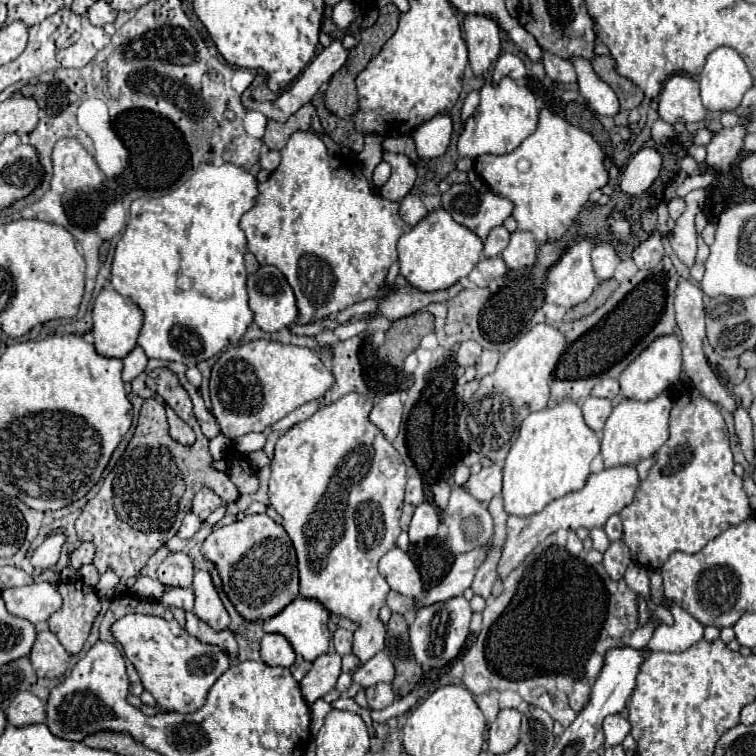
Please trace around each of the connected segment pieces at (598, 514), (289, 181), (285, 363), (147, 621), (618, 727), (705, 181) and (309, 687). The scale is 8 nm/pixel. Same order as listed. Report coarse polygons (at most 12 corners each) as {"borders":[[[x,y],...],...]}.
{"borders":[[[634,466],[590,474],[582,490],[508,516],[498,578],[546,536],[604,527],[632,502]],[[294,132],[240,228],[298,322],[378,296],[406,226]],[[254,340],[212,366],[212,412],[234,440],[322,398],[310,348]],[[128,614],[112,634],[144,690],[196,712],[230,666],[176,620]],[[622,714],[606,716],[604,746],[622,744],[632,728]],[[714,172],[690,176],[676,188],[678,196],[688,194],[694,188],[706,188],[716,180]],[[330,652],[312,664],[300,682],[314,704],[336,686],[340,654]]]}

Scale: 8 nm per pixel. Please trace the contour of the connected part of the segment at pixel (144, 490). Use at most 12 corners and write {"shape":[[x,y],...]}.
{"shape":[[144,402],[128,448],[76,520],[94,566],[138,575],[200,488],[238,490],[208,438]]}

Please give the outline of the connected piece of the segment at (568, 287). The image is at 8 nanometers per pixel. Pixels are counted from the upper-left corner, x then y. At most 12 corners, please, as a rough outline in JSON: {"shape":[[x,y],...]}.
{"shape":[[590,240],[572,246],[546,278],[546,302],[574,308],[592,296]]}

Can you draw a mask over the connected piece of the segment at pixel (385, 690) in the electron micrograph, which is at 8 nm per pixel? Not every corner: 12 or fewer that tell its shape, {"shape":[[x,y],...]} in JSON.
{"shape":[[390,684],[366,688],[370,708],[382,710],[392,704]]}

